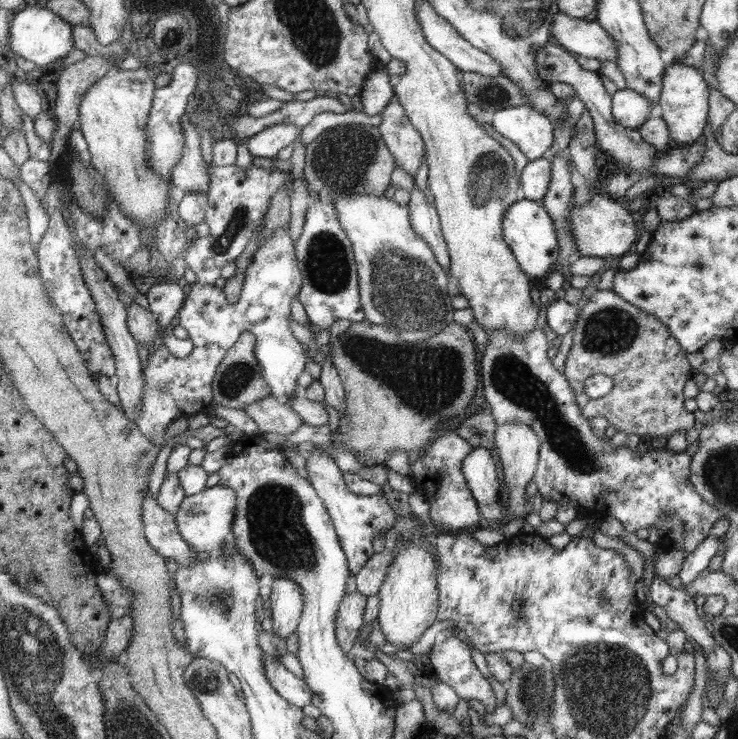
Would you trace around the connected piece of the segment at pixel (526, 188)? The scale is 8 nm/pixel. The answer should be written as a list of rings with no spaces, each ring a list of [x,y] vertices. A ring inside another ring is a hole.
[[[548,156],[528,161],[521,176],[524,199],[541,202],[552,184],[552,160]]]

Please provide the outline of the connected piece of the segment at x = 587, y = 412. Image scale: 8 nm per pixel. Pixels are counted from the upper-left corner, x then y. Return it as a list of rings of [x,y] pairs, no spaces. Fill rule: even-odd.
[[[597,289],[582,308],[574,329],[574,343],[563,365],[563,373],[576,391],[578,406],[587,419],[604,416],[618,431],[624,431],[627,435],[638,434],[641,438],[648,435],[654,441],[657,437],[669,438],[671,434],[681,432],[682,428],[694,426],[694,416],[692,412],[684,410],[682,396],[686,380],[692,378],[692,368],[686,360],[684,348],[656,315],[626,302],[611,289]],[[593,374],[605,374],[613,378],[612,390],[602,398],[590,398],[584,392],[585,380]]]

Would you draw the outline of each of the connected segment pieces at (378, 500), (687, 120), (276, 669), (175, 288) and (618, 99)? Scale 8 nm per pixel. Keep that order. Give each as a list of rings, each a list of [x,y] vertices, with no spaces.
[[[318,446],[310,449],[312,455],[307,460],[307,471],[310,483],[317,488],[318,494],[329,509],[333,525],[340,536],[341,546],[348,556],[350,570],[356,574],[376,552],[376,534],[382,529],[388,530],[396,525],[398,515],[388,505],[383,494],[363,496],[348,489],[343,476],[343,470]]]
[[[674,61],[666,70],[663,78],[664,86],[661,90],[660,104],[662,118],[667,122],[670,136],[682,147],[694,144],[702,135],[706,126],[708,110],[708,84],[700,76],[700,72],[692,66]]]
[[[266,653],[264,665],[266,675],[269,676],[270,683],[273,684],[272,689],[281,694],[282,698],[288,703],[302,708],[312,704],[314,694],[310,691],[310,687],[306,685],[302,678],[298,678],[298,676],[287,670],[280,660]]]
[[[177,282],[160,283],[152,286],[146,292],[146,297],[160,330],[164,331],[180,312],[187,297],[187,287],[180,286]]]
[[[630,87],[612,94],[612,114],[617,123],[630,128],[642,126],[651,112],[651,102],[645,95]]]

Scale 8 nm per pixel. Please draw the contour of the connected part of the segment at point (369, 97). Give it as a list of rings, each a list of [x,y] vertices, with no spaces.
[[[379,63],[378,70],[369,74],[364,91],[359,94],[362,110],[370,116],[380,115],[395,96],[393,85],[394,79],[389,71],[384,69],[383,63]]]

